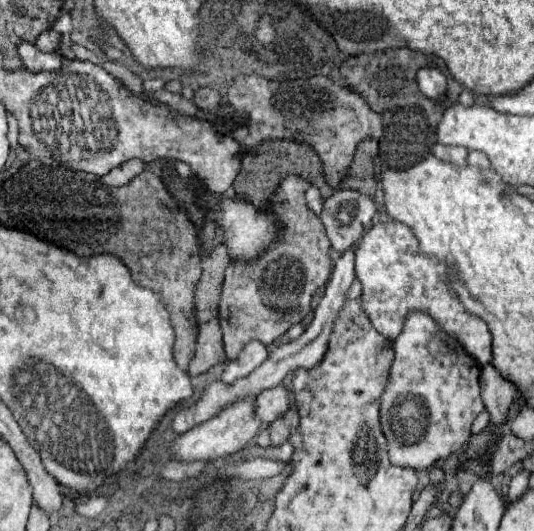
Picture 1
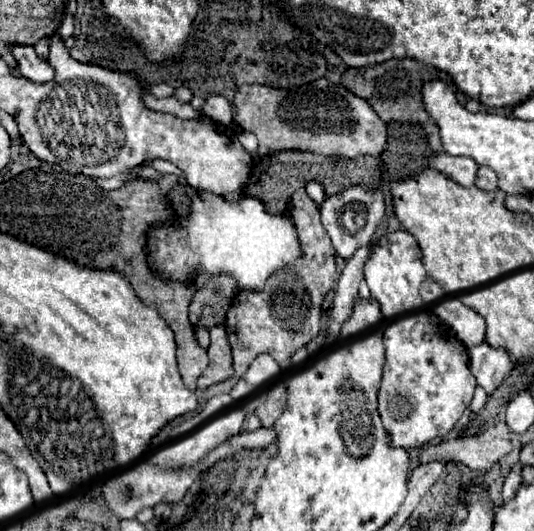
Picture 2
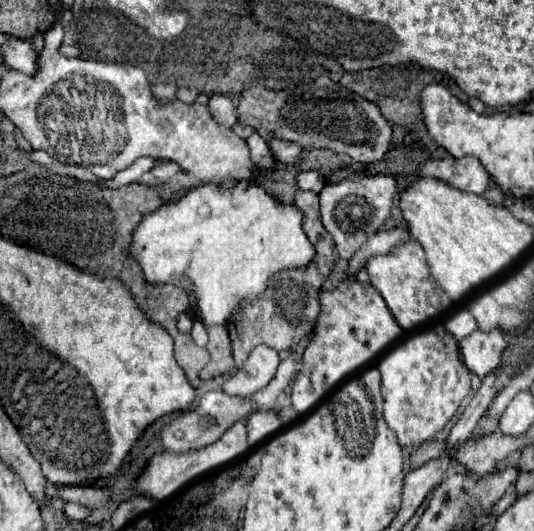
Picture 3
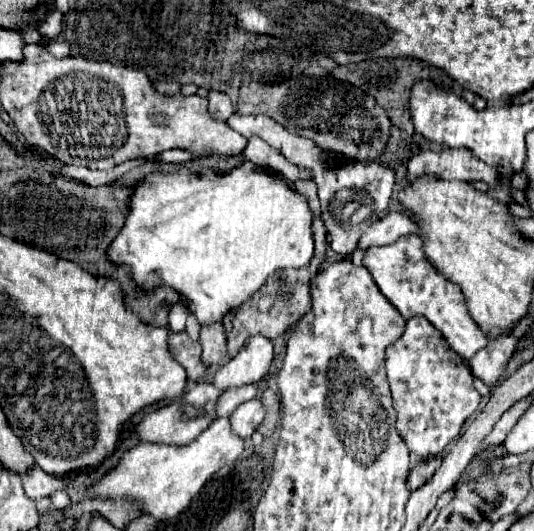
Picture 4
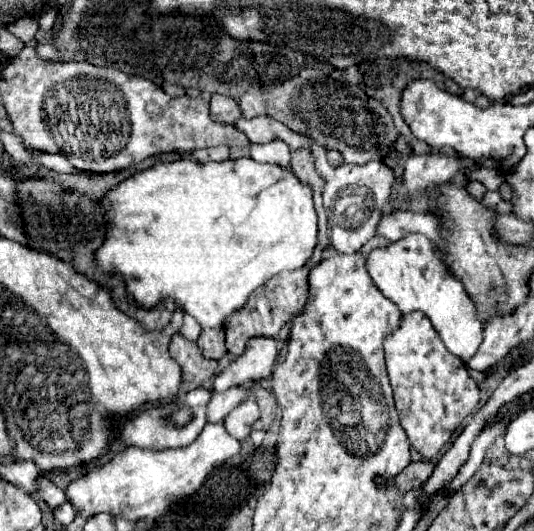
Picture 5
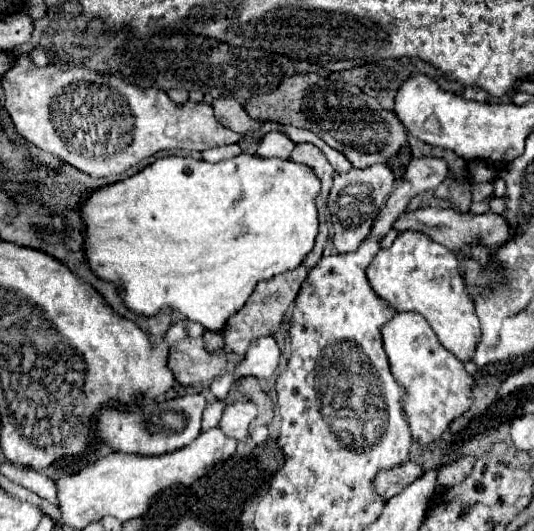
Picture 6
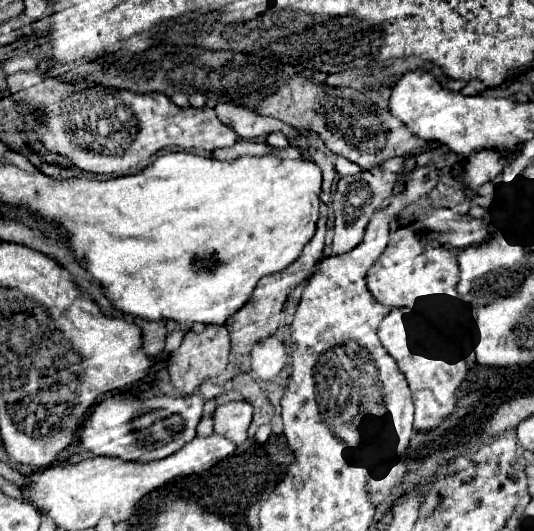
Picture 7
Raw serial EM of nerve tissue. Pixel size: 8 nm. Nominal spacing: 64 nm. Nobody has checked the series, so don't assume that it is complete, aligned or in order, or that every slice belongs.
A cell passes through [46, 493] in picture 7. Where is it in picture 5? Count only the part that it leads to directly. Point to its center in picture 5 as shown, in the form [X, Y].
[135, 484]

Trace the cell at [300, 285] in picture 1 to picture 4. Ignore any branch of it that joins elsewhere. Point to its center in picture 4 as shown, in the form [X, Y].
[278, 306]

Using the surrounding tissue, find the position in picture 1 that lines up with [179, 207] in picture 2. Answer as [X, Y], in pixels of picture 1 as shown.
[174, 196]

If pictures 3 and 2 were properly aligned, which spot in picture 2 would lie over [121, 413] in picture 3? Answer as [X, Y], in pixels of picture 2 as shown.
[121, 418]

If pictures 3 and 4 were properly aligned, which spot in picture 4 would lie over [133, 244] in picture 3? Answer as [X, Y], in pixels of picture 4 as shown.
[128, 237]

